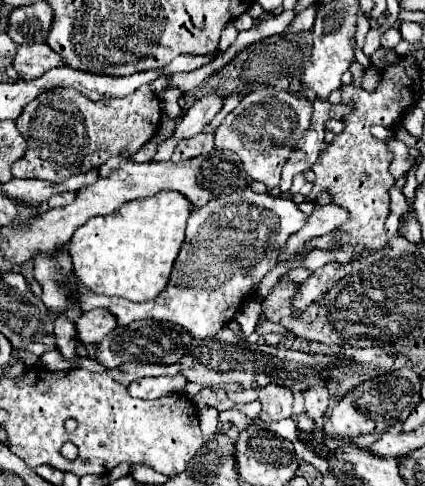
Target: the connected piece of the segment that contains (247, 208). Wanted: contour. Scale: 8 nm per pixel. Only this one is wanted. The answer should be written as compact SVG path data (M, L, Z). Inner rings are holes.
M252 190L218 196L206 206L196 208L188 218L186 240L176 258L168 288L156 300L130 302L116 296L92 294L88 288L82 288L80 304L84 312L92 308L112 310L122 326L150 318L174 322L198 340L212 338L240 312L242 304L252 298L256 284L278 264L278 254L286 246L286 238L298 232L306 220L308 214L304 214L292 198L272 198Z

